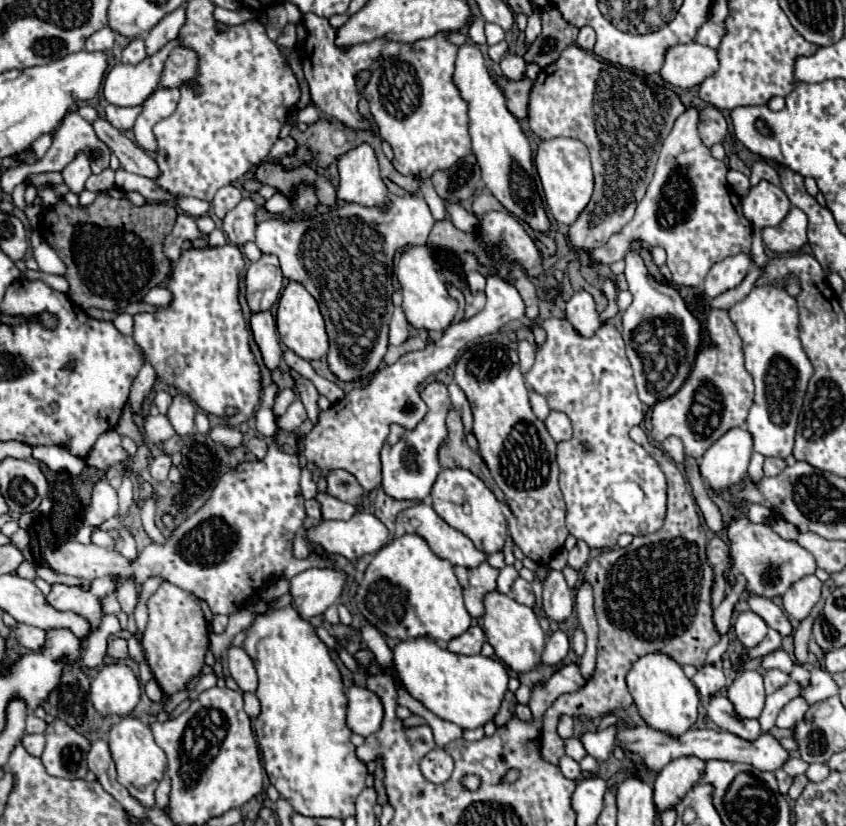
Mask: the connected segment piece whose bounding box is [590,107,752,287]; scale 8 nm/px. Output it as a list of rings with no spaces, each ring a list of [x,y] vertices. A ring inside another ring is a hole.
[[[688,107],[674,123],[670,135],[664,139],[660,159],[654,171],[654,177],[648,185],[648,191],[642,199],[642,203],[636,207],[634,219],[618,233],[612,235],[602,247],[596,247],[590,251],[592,263],[606,263],[612,265],[614,261],[620,261],[626,255],[626,247],[630,239],[640,237],[648,247],[662,247],[668,253],[668,269],[672,271],[672,283],[674,285],[686,285],[686,287],[698,287],[702,285],[706,273],[710,267],[724,257],[736,255],[742,251],[742,243],[752,243],[750,239],[750,227],[752,223],[742,213],[742,201],[736,195],[736,191],[726,181],[728,167],[724,161],[718,161],[710,155],[710,149],[704,147],[704,143],[698,137],[699,111],[696,107]]]

